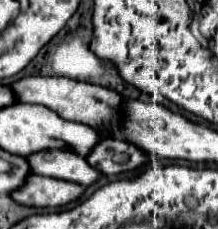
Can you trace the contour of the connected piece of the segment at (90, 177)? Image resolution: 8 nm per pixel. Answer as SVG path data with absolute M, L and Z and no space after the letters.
M40 151L38 155L30 155L28 163L32 167L32 173L62 181L74 181L84 187L90 187L102 175L100 171L90 167L90 163L84 157L72 151Z

